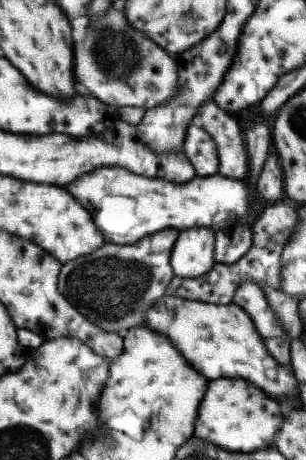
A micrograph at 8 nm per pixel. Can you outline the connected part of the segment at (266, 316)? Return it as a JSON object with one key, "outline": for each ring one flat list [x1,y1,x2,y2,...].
{"outline":[[241,281,241,285,233,291,231,303,247,312,259,338,263,340,267,352,275,358,275,362,290,366,289,336,285,334,281,323,267,304,260,286,251,281]]}

